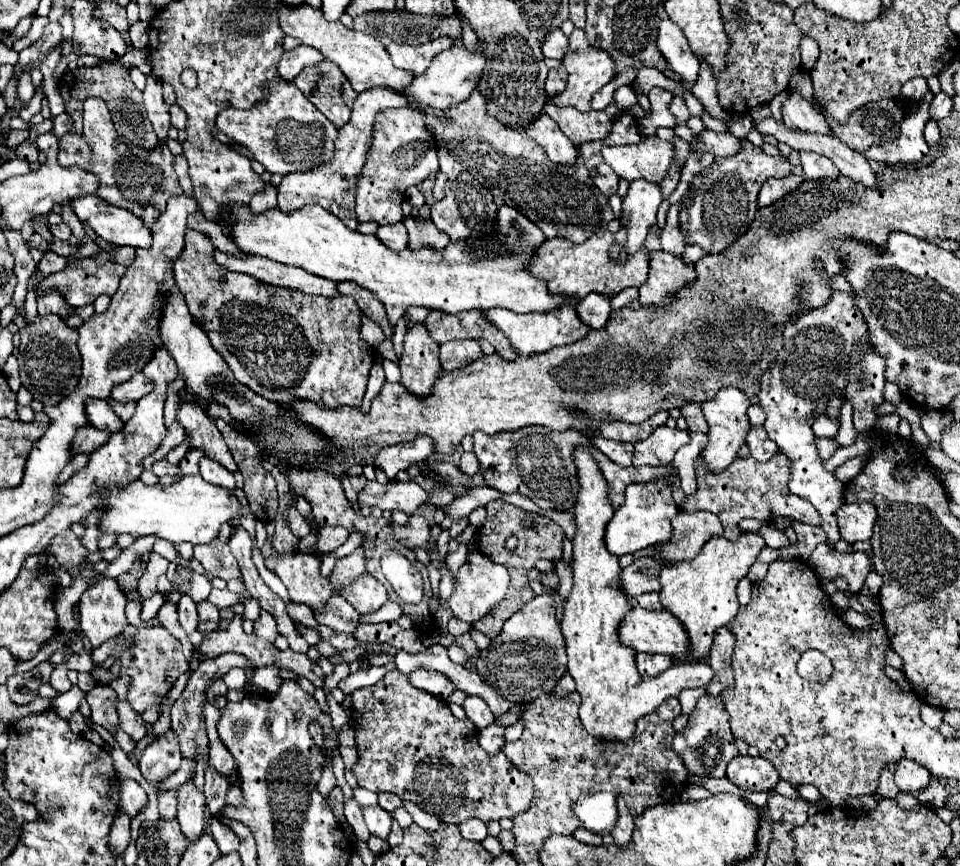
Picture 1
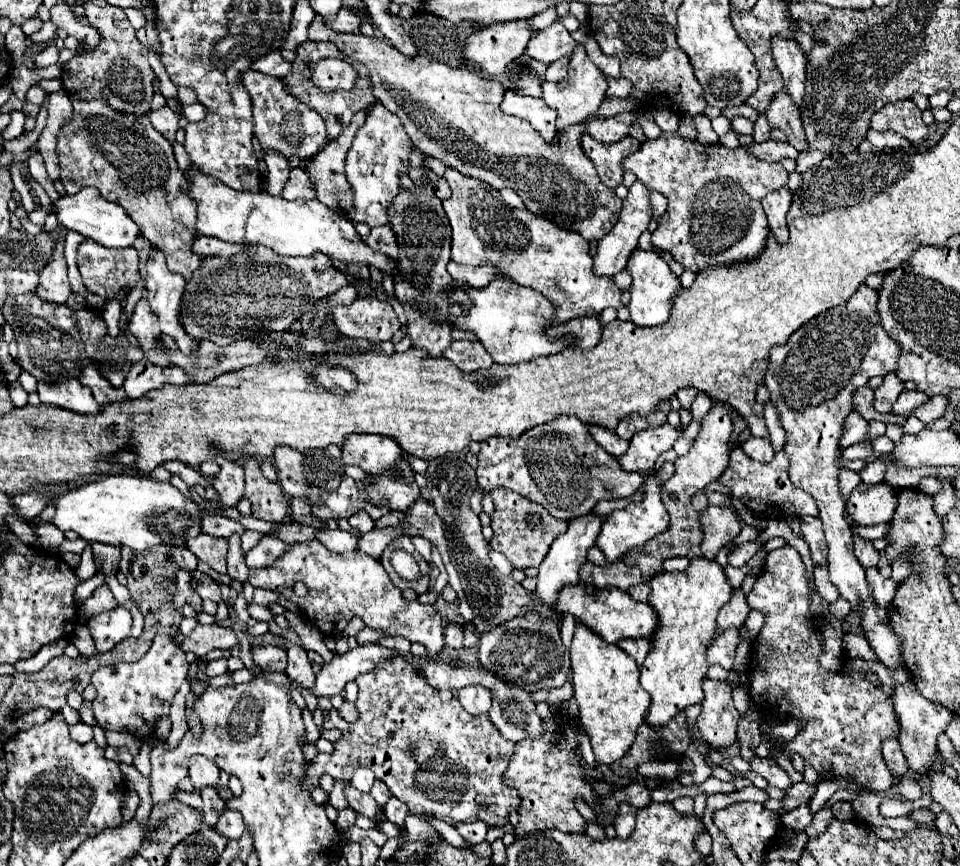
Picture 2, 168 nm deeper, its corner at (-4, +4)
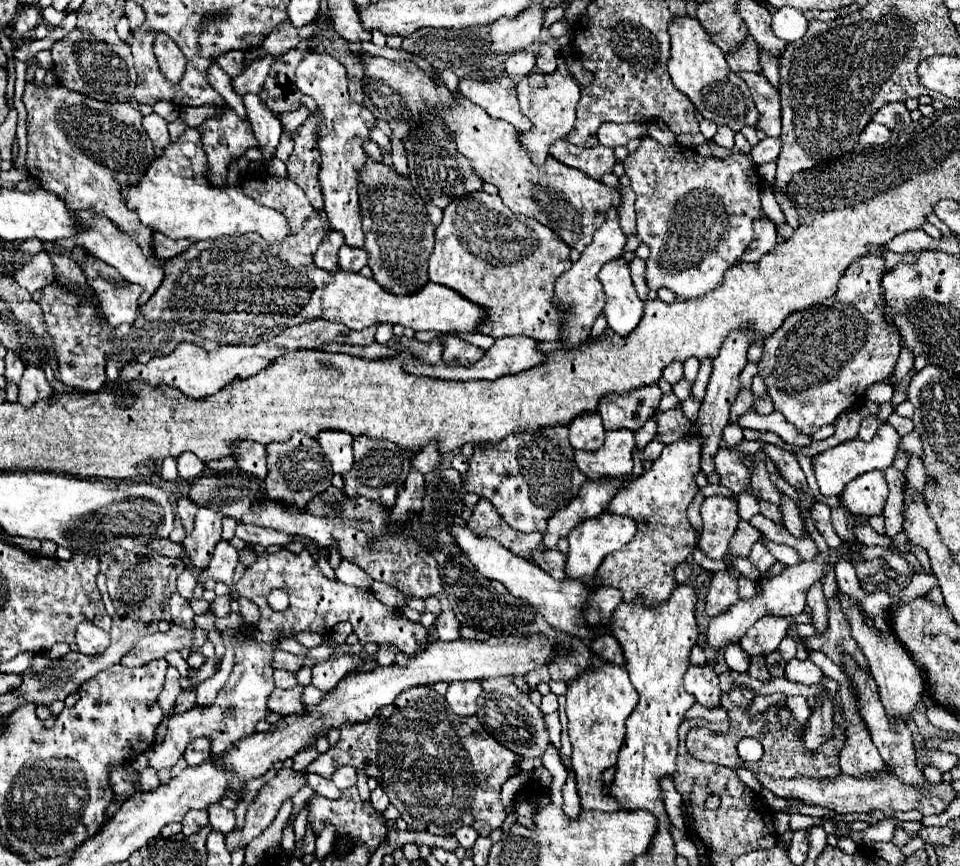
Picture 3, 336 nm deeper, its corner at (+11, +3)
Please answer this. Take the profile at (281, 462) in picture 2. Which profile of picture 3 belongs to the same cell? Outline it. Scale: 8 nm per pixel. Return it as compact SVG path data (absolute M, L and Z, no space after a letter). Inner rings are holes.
M240 441L234 449L232 449L232 455L236 459L236 465L262 479L268 475L268 467L266 467L266 453L264 453L264 445L256 443L256 441Z

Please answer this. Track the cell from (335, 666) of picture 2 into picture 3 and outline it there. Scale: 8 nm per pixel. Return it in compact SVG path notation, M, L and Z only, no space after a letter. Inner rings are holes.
M294 687L290 691L284 689L274 689L268 697L268 709L278 715L292 715L292 713L302 713L304 703L300 699L302 687Z

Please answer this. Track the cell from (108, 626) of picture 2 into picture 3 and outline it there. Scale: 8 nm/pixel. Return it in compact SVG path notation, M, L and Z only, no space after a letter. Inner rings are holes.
M82 621L76 631L76 645L84 655L100 655L110 645L110 635L96 627L92 621Z

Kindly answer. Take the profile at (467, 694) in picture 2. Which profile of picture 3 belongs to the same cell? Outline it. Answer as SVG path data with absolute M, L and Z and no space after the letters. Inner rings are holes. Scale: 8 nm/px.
M456 681L448 685L446 701L452 707L452 711L460 717L470 717L476 713L476 701L482 693L480 681Z

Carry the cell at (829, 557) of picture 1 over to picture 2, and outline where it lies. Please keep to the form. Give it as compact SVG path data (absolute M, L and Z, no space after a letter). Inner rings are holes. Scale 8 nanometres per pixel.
M855 538L855 556L861 562L863 568L875 568L879 562L879 552L873 548L873 544L869 540L863 538Z

